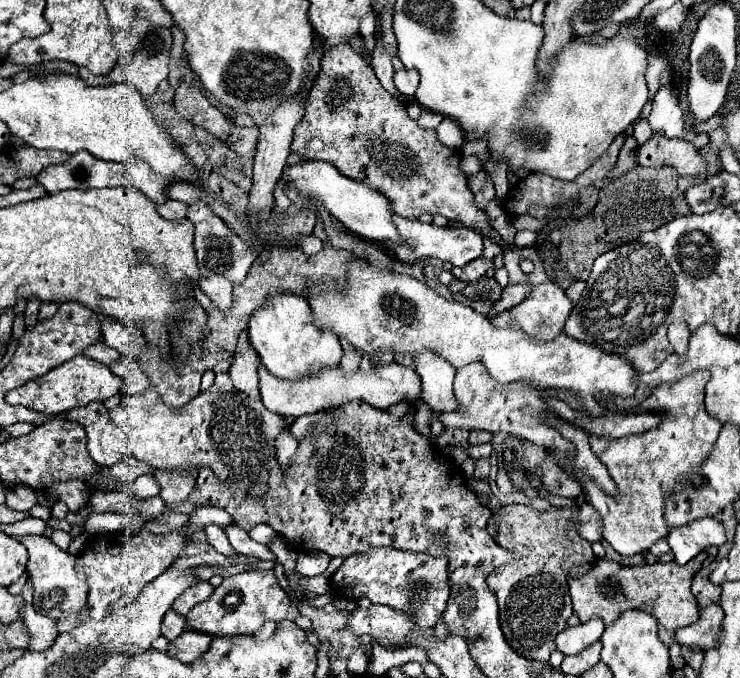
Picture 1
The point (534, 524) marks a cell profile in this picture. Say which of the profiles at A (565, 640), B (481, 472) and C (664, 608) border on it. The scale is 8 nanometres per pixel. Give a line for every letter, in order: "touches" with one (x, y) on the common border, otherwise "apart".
A: touches (555, 637)
B: apart
C: touches (569, 595)

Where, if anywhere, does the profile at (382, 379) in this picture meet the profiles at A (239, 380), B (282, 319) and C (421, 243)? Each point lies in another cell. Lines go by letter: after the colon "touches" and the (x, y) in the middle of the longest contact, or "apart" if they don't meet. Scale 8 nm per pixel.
A: touches (258, 381)
B: touches (296, 378)
C: apart

